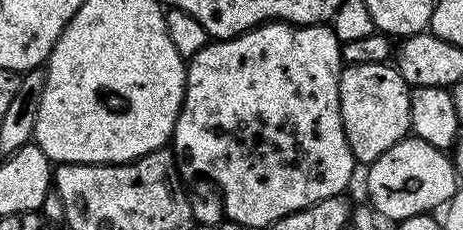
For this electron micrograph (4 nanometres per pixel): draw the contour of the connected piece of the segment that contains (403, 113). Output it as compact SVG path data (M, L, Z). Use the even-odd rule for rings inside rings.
M392 63L351 64L342 67L339 102L343 130L347 146L351 146L351 154L358 165L375 163L383 154L387 154L387 150L391 150L391 146L410 135L410 91L410 85L406 84Z

